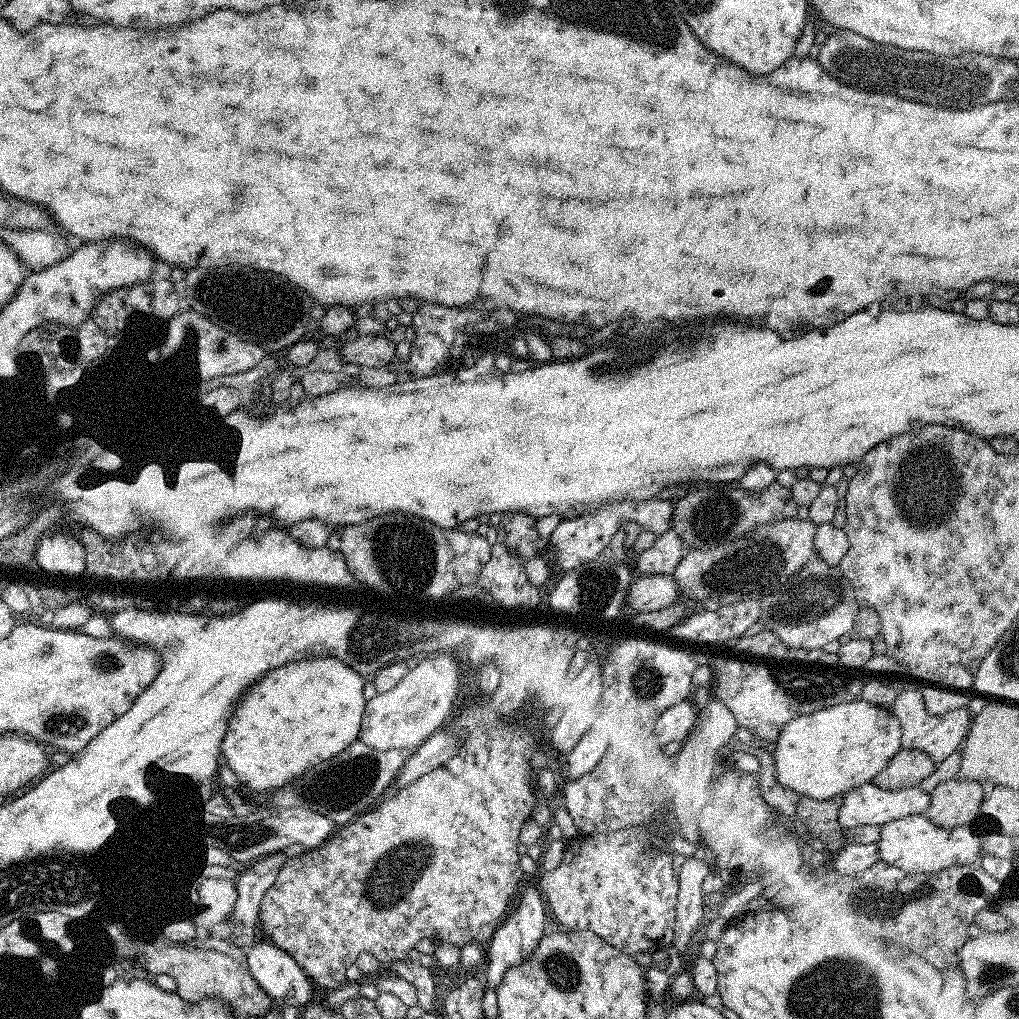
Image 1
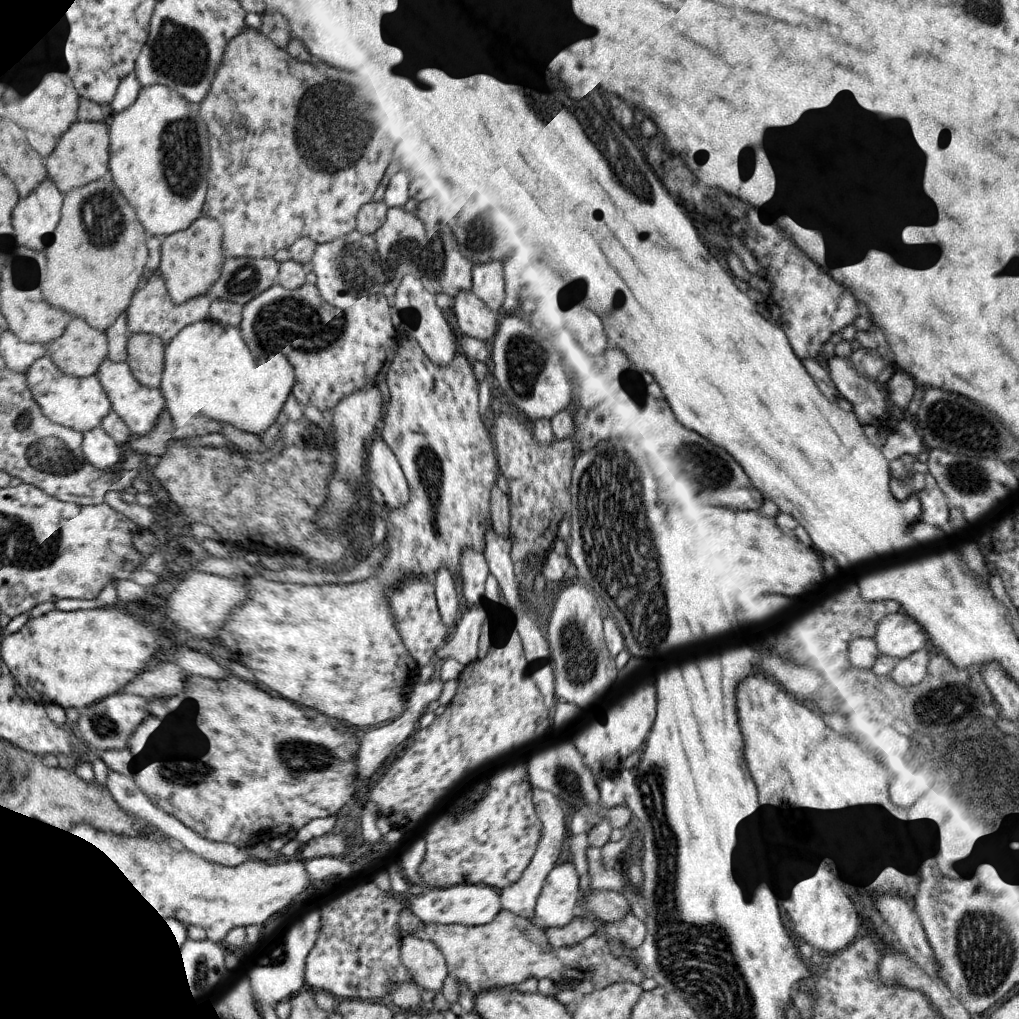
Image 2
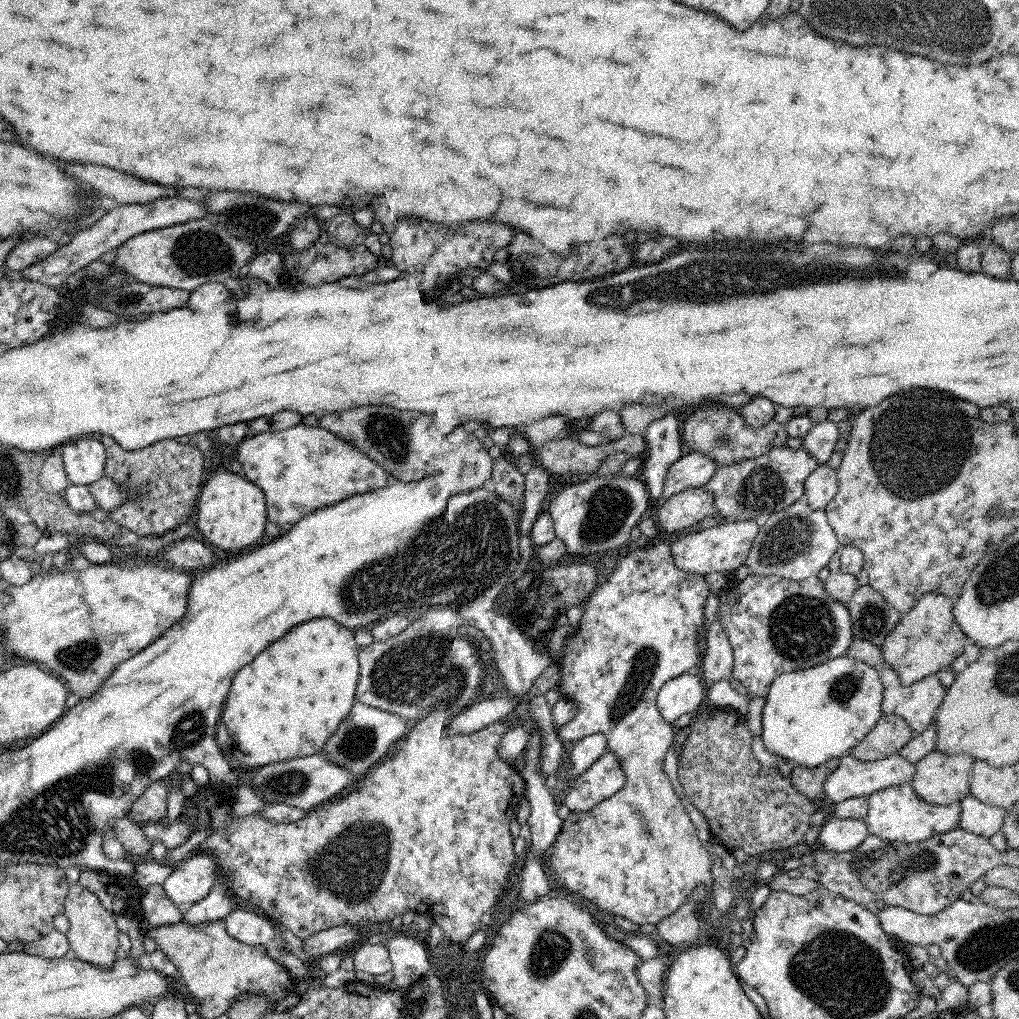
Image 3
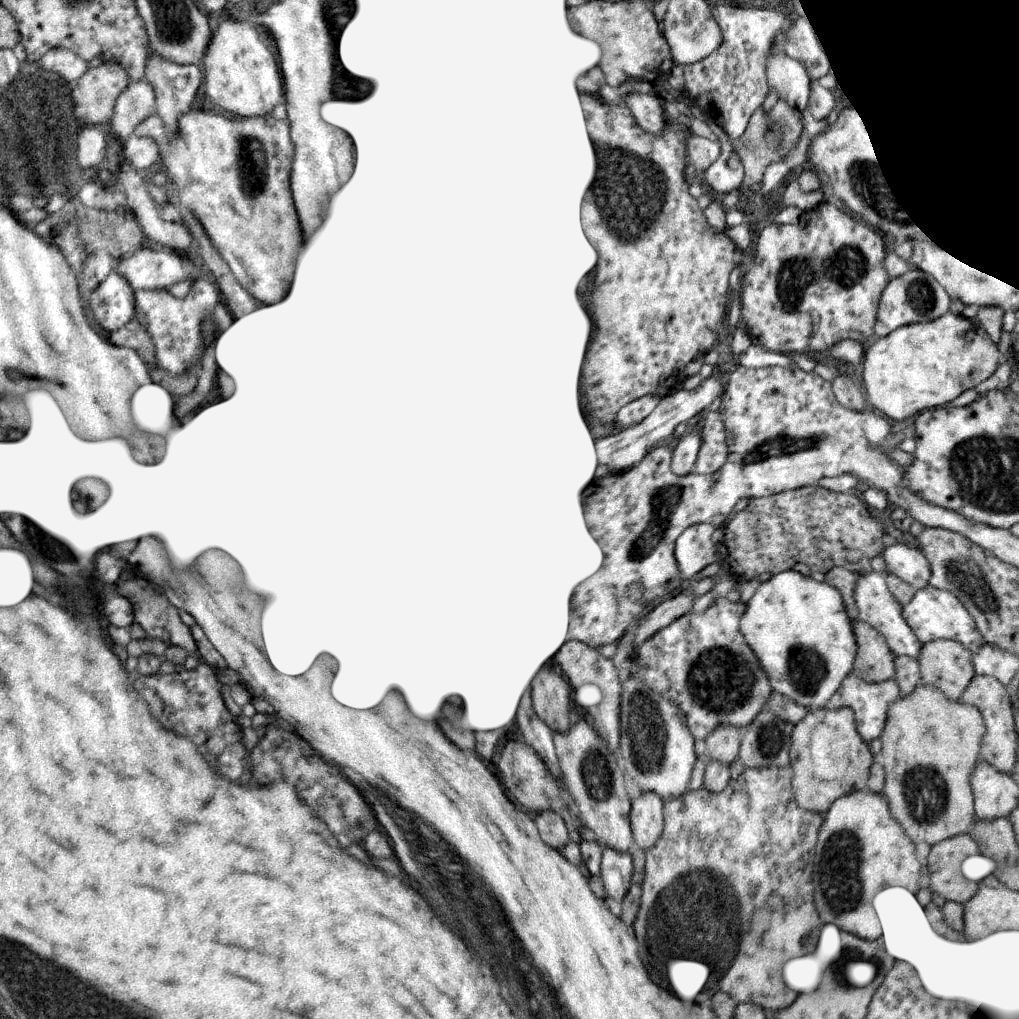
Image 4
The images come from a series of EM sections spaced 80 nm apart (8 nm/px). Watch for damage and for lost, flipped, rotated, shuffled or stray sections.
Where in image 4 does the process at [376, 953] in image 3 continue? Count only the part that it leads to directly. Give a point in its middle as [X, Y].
[701, 153]

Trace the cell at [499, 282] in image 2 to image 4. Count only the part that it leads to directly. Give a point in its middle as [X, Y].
[537, 734]

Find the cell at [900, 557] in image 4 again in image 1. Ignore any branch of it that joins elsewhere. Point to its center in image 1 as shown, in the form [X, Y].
[851, 860]

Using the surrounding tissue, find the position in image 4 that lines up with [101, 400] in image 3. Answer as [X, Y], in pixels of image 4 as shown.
[75, 367]

